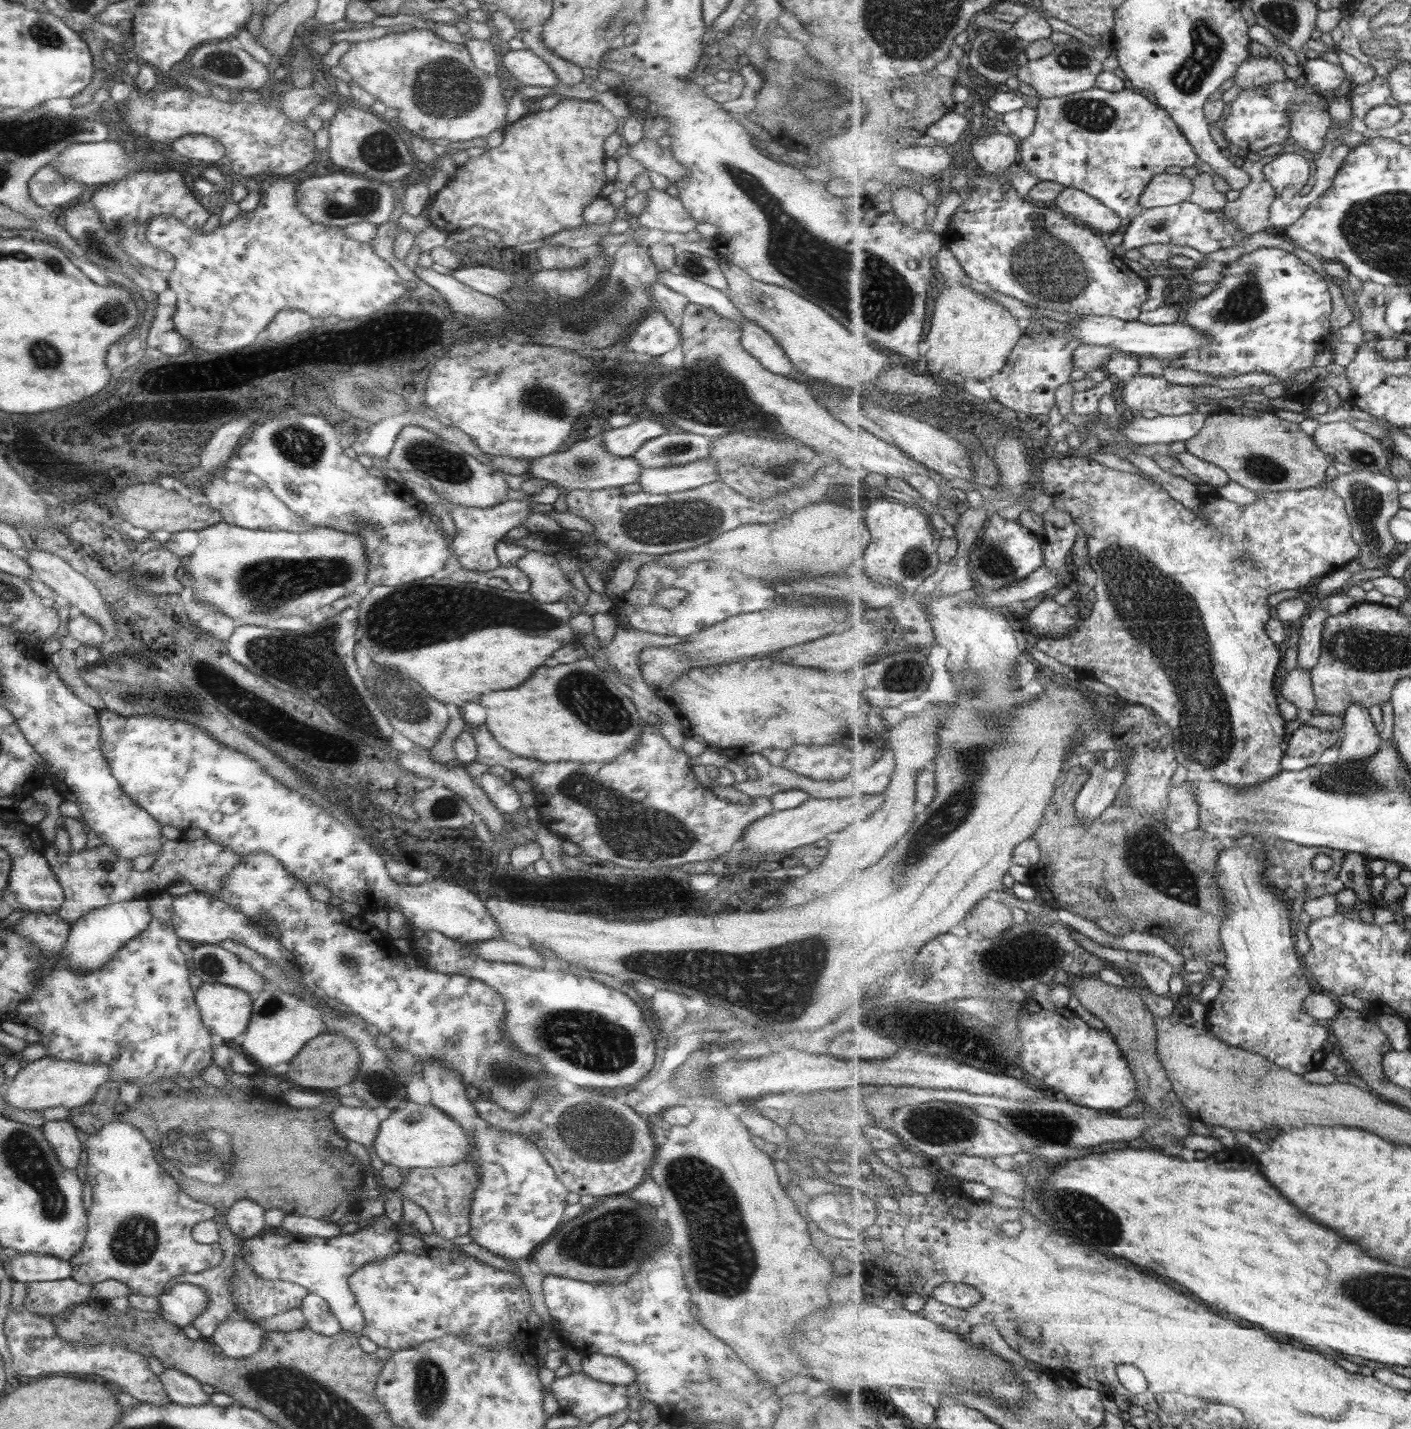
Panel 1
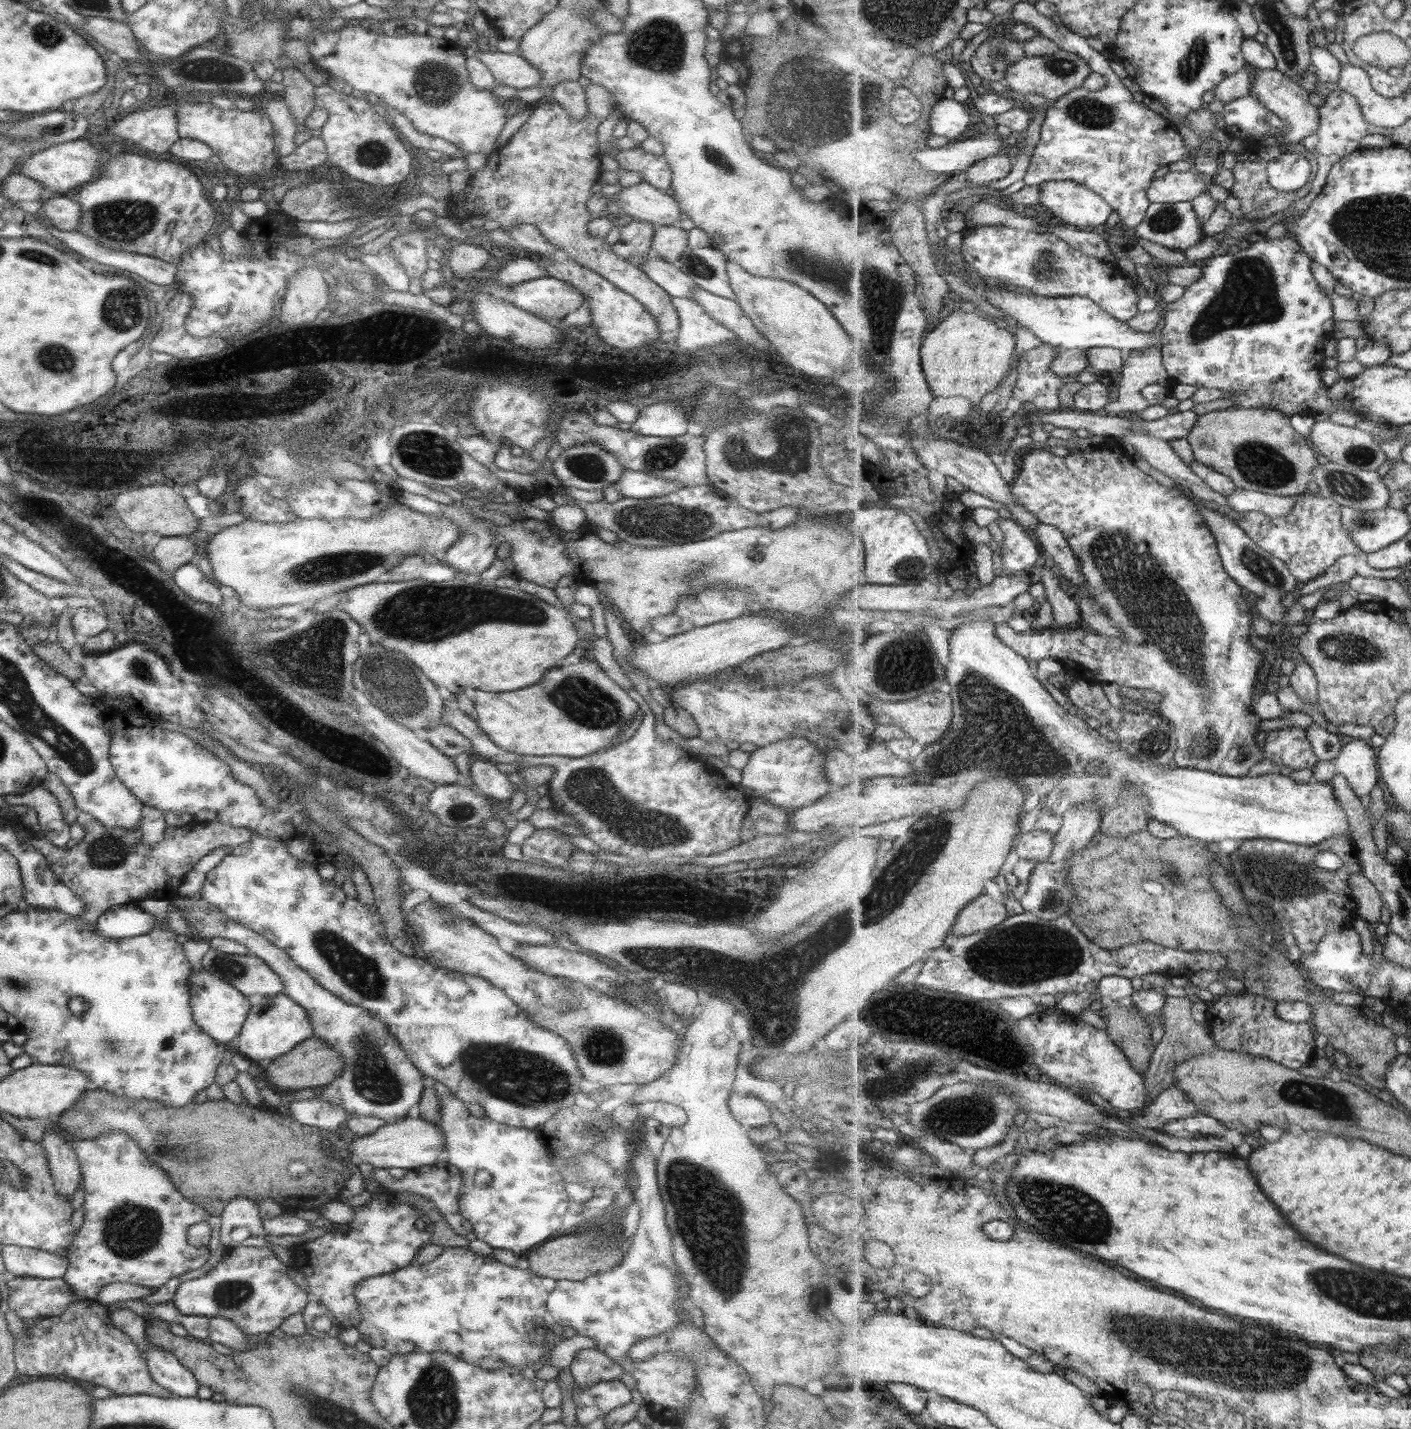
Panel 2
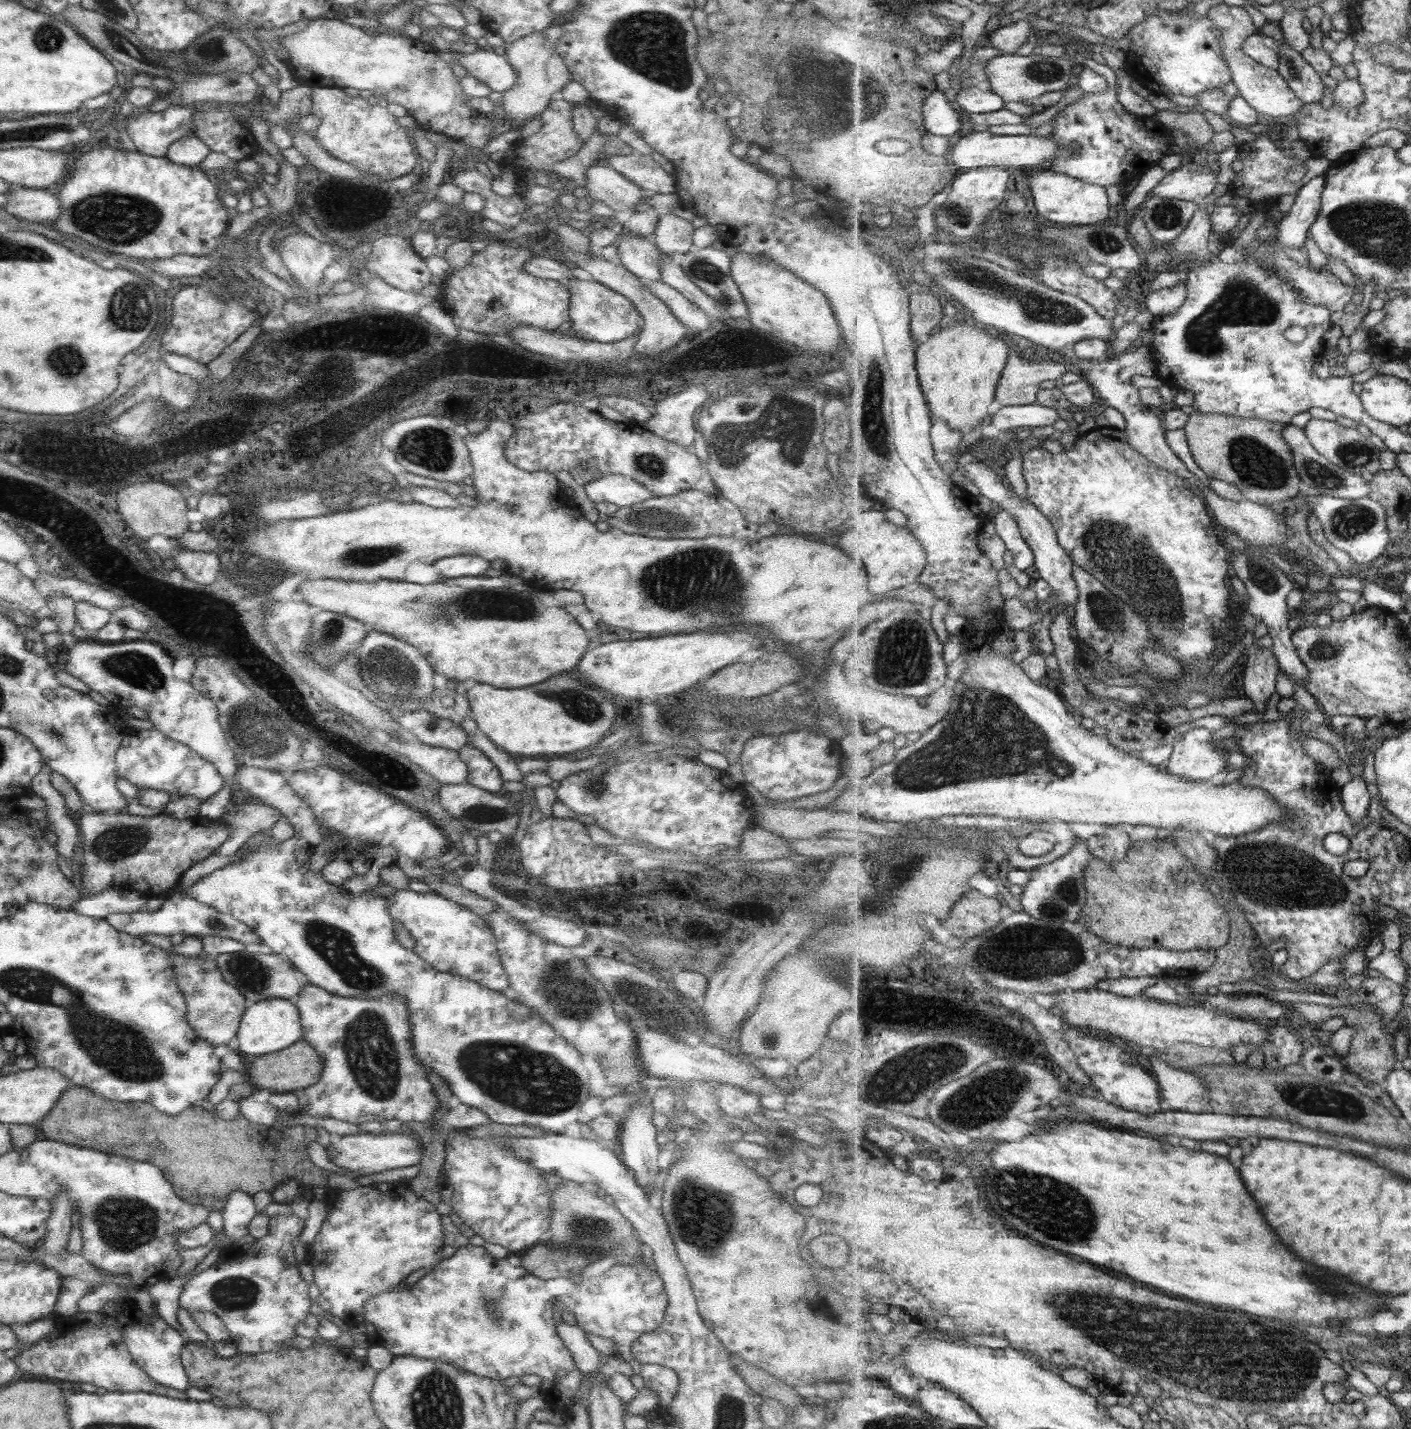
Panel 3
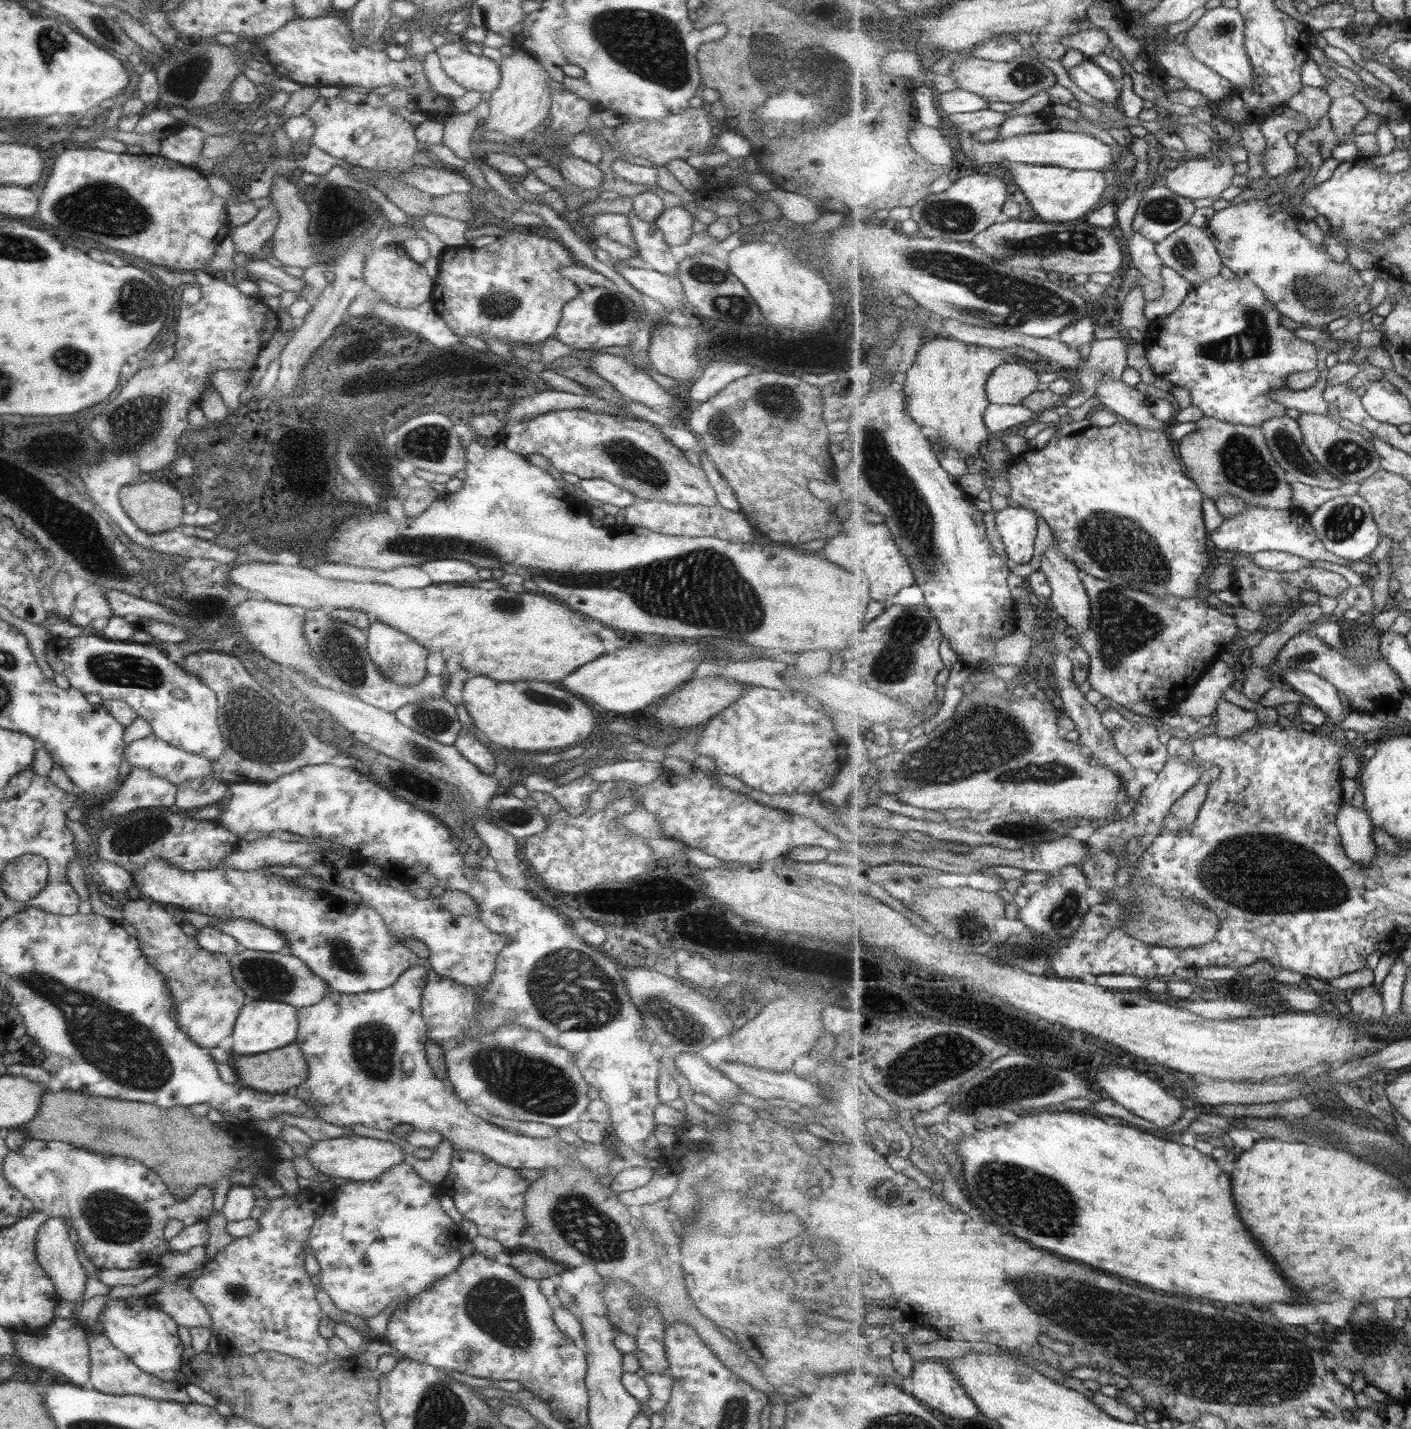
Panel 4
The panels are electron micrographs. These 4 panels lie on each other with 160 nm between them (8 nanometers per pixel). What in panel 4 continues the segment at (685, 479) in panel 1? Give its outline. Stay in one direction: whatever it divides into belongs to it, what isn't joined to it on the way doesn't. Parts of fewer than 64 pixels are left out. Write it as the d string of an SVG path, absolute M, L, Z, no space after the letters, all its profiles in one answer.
M579 479L577 486L583 490L591 502L596 502L597 505L609 504L618 509L625 509L635 500L631 493L603 479Z

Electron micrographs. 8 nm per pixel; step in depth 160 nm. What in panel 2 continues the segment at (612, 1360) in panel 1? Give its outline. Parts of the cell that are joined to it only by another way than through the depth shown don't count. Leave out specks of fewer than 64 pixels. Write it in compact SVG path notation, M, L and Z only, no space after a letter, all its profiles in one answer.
M595 1348L581 1349L573 1353L569 1372L574 1384L581 1388L589 1388L599 1381L619 1379L621 1367L605 1354Z

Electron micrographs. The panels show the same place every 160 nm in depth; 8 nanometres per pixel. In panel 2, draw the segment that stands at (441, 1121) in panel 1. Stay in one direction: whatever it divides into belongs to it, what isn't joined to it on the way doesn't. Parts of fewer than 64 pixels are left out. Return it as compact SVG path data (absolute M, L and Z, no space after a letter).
M405 1116L397 1122L385 1123L376 1128L371 1134L358 1136L348 1144L350 1158L355 1163L363 1162L369 1164L373 1169L382 1168L419 1168L429 1166L437 1162L441 1150L441 1137L439 1136L437 1124L429 1124L419 1117L411 1118Z

